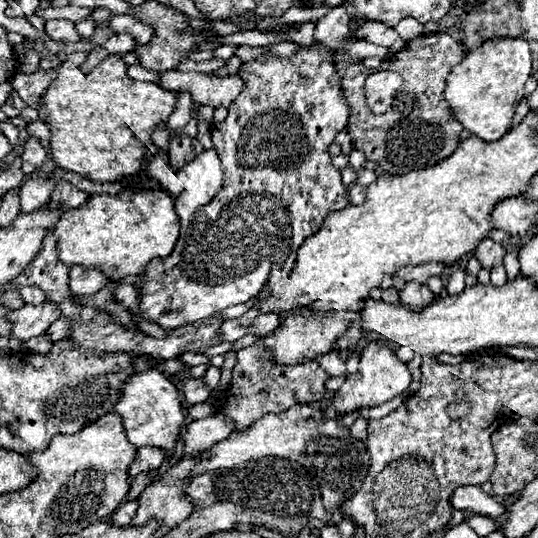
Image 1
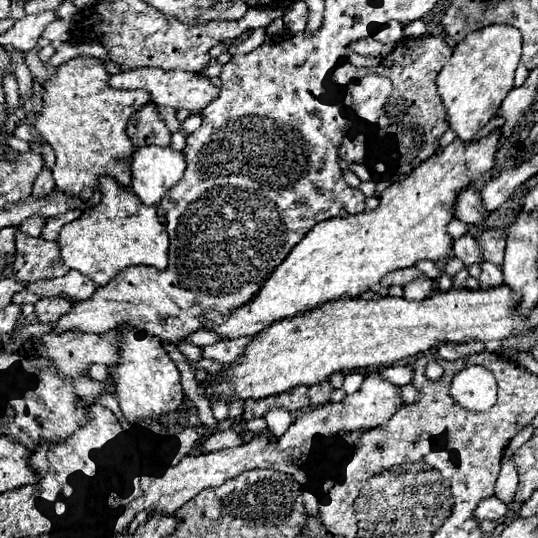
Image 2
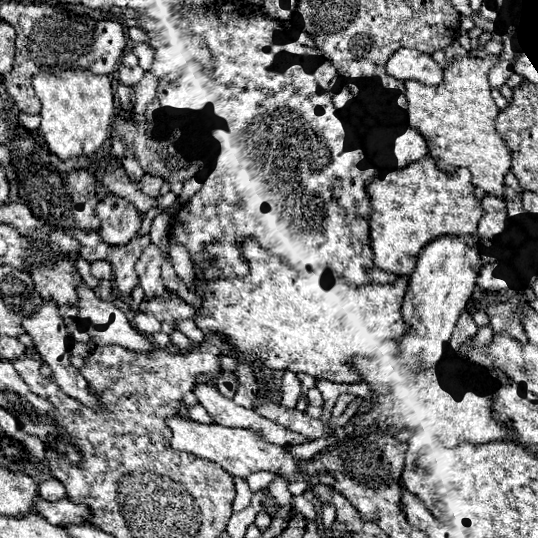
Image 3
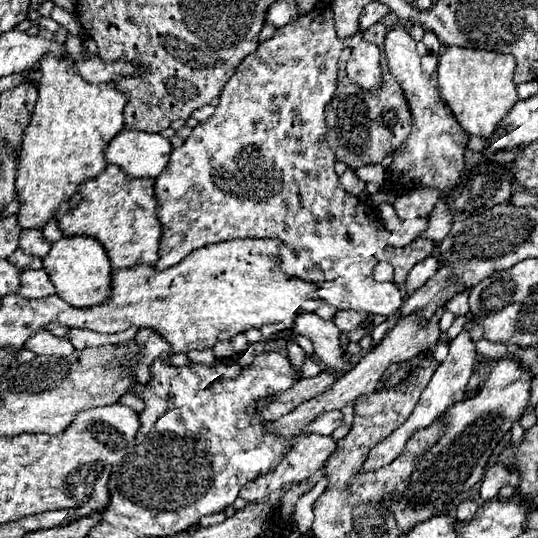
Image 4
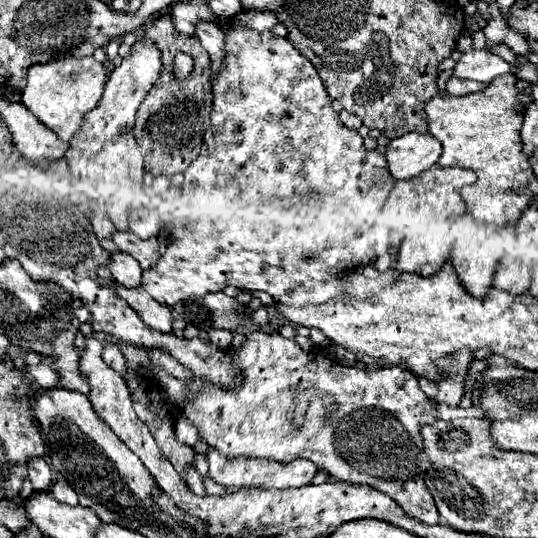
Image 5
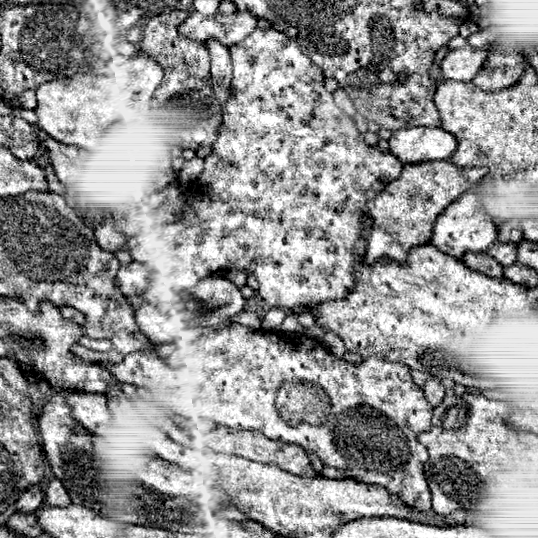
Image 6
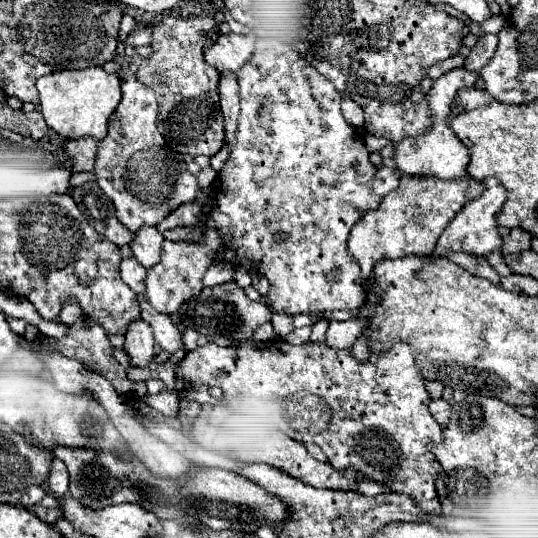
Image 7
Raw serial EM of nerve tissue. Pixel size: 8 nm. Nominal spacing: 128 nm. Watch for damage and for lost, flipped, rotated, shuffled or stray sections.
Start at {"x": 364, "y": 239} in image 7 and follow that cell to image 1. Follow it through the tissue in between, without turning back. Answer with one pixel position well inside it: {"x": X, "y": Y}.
{"x": 119, "y": 235}

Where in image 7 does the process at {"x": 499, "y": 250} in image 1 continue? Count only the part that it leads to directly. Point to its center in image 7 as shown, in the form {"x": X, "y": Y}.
{"x": 134, "y": 274}

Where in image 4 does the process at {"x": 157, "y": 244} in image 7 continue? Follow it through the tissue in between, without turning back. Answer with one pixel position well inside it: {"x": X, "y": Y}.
{"x": 402, "y": 259}

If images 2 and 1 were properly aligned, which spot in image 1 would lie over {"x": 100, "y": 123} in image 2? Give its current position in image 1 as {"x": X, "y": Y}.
{"x": 94, "y": 108}

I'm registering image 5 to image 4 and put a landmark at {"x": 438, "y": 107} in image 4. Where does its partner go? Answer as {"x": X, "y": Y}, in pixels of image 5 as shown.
{"x": 98, "y": 112}

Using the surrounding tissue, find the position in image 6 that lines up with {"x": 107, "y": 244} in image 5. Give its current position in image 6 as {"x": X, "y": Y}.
{"x": 104, "y": 248}

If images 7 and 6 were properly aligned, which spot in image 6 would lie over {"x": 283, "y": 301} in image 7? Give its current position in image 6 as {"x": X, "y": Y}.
{"x": 281, "y": 291}

